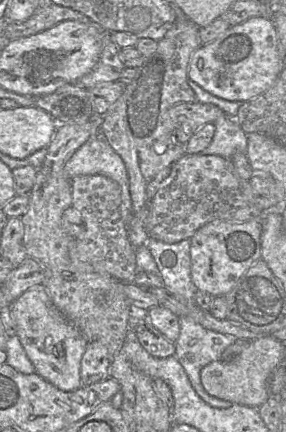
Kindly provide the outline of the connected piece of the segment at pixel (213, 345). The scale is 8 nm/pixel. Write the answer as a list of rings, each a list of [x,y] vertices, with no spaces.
[[[179,316],[180,332],[174,342],[174,357],[184,368],[195,392],[208,405],[230,408],[233,403],[208,394],[200,381],[200,371],[207,364],[222,360],[224,350],[238,338],[203,327],[190,317]]]

